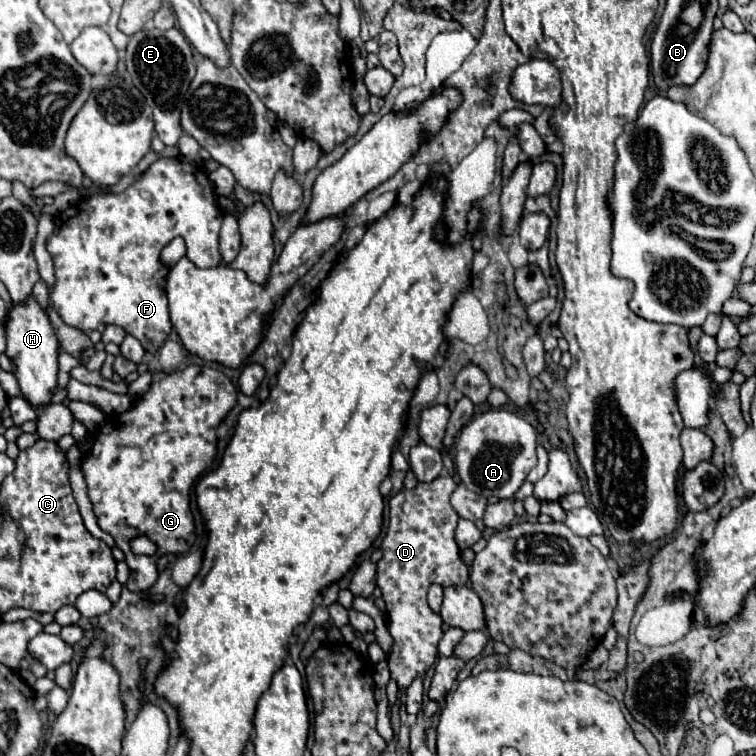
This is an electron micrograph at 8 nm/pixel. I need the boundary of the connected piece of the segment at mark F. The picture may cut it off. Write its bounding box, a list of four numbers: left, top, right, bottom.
[47,158,223,354]

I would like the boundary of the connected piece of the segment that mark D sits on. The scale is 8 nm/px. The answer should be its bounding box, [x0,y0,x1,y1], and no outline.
[377,476,469,690]

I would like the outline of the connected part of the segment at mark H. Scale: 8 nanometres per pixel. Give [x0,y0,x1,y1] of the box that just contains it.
[5,294,59,408]

